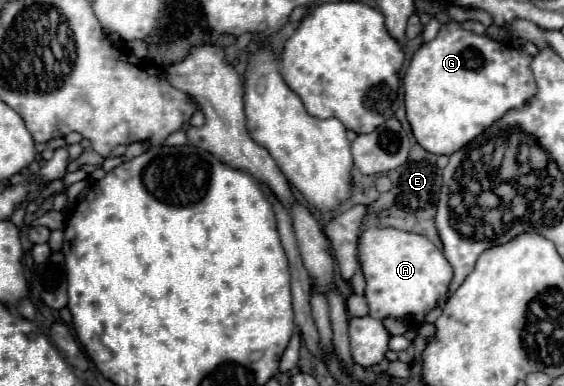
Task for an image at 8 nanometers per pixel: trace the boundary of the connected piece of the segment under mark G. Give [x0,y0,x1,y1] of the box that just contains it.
[404,21,536,155]

